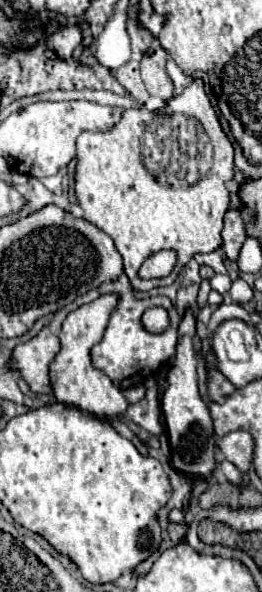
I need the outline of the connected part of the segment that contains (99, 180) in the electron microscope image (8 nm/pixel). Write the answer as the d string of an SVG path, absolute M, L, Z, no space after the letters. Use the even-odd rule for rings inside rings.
M195 79L181 95L175 95L167 103L165 114L160 113L153 118L181 113L201 121L213 143L213 165L207 175L195 183L195 187L165 187L143 167L143 141L147 127L151 125L151 121L145 122L147 113L144 107L129 109L113 129L105 133L81 131L77 137L75 195L85 211L83 217L113 239L117 251L123 257L125 273L137 291L151 291L155 287L171 285L195 253L211 253L221 247L223 215L229 209L229 191L225 185L235 173L233 145L221 129L219 117L205 95L201 79ZM161 249L173 249L177 253L175 269L169 277L141 281L137 275L141 263Z

